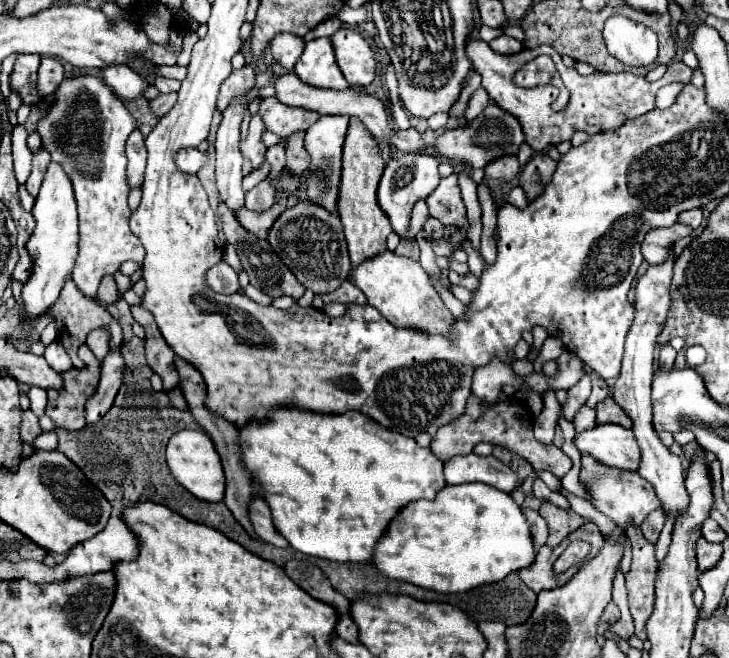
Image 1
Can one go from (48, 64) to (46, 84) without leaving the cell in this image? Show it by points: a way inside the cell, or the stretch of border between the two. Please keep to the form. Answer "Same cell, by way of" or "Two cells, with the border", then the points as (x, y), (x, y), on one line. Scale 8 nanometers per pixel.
Same cell, by way of (43, 73)

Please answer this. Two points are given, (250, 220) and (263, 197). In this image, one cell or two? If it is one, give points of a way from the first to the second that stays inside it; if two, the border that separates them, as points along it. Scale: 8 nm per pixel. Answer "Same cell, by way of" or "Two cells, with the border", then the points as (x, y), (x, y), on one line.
Two cells, with the border (244, 206), (247, 209), (256, 212), (263, 212), (267, 209), (270, 209), (274, 205), (276, 199), (276, 192), (279, 190), (279, 187)

